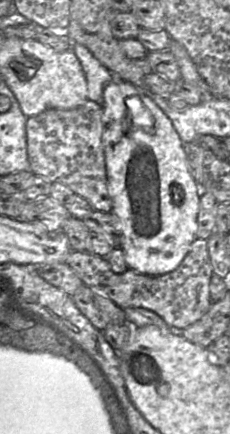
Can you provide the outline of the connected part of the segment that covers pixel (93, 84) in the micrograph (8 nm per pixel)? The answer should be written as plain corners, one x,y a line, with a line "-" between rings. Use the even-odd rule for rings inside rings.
73,43
72,50
79,59
85,73
88,99
102,106
105,86
121,79
102,65
86,46

